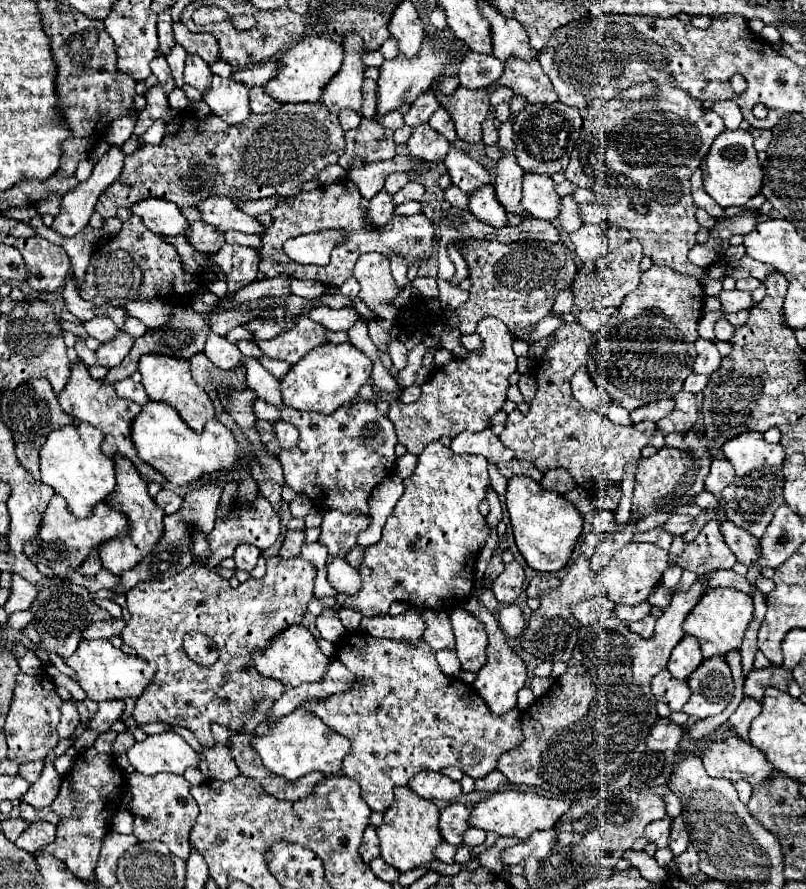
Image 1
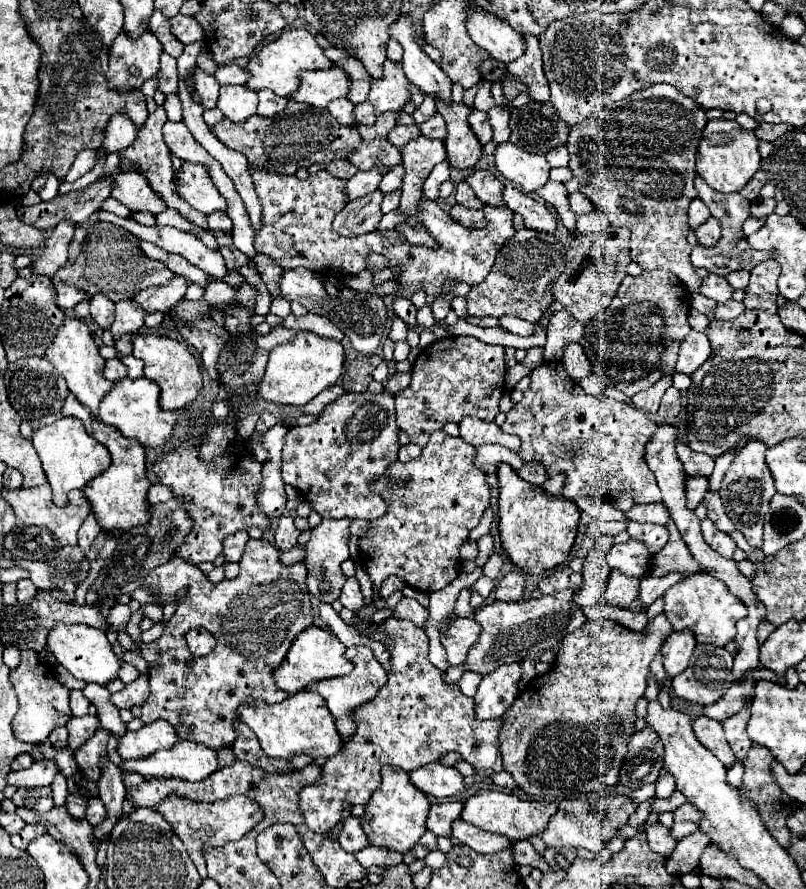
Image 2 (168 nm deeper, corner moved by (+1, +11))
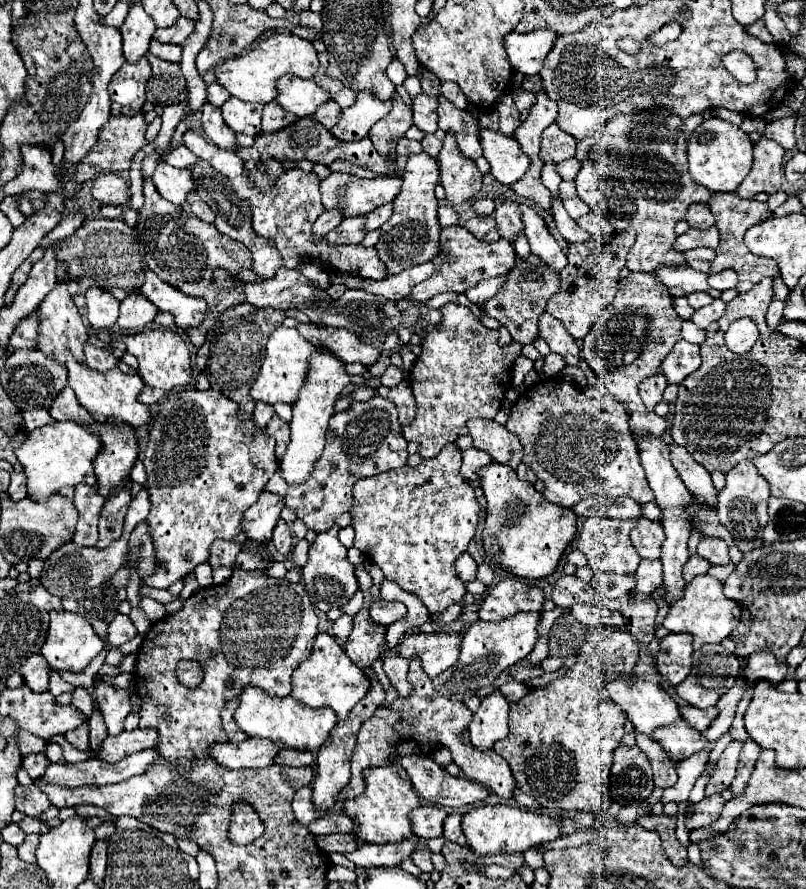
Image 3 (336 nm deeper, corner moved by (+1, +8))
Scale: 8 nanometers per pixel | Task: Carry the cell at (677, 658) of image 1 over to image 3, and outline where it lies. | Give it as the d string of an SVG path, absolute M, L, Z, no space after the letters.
M687 633L667 635L657 653L657 671L673 685L679 685L687 679L691 671L691 655L693 655L693 641Z

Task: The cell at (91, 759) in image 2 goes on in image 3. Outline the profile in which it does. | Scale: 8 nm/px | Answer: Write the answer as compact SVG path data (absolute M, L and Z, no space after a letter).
M101 677L93 679L93 687L95 687L95 699L105 717L107 731L111 735L119 735L123 731L123 721L125 721L127 713L131 713L129 689L119 689Z

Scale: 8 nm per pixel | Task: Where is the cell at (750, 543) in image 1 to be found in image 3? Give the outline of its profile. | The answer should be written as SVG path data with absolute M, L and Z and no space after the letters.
M671 443L669 445L669 459L671 465L677 469L681 481L687 485L687 489L697 495L701 501L705 501L711 507L717 507L717 489L711 483L711 475L707 473L707 469L703 469L703 465L699 465L689 453L687 449L683 449L681 445Z

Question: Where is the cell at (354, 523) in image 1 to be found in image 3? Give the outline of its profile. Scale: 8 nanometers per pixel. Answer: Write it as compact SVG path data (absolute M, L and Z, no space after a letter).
M333 525L327 533L317 535L317 539L311 543L311 549L309 549L309 561L301 569L301 577L311 597L311 603L315 605L317 611L323 611L323 613L327 613L333 607L343 607L359 589L357 577L353 573L353 565L347 559L347 547L343 547L337 537L339 529L341 529L339 525Z

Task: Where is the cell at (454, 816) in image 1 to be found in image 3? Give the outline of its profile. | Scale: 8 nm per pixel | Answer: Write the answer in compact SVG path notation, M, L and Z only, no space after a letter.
M433 805L417 807L413 813L409 813L411 831L413 831L413 835L423 837L423 839L441 837L445 817L447 817L445 809L439 809L439 807L433 807Z

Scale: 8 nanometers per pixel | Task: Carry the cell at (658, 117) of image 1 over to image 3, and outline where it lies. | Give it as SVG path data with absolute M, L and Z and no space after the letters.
M653 109L633 115L613 117L607 127L577 143L577 159L581 161L581 171L575 177L577 195L591 207L593 213L605 217L615 229L633 227L637 231L637 241L627 255L629 271L653 271L659 265L685 265L685 257L673 251L675 223L685 219L687 207L691 203L707 205L713 191L691 179L687 169L687 139L683 137L683 119L671 117L667 109Z

